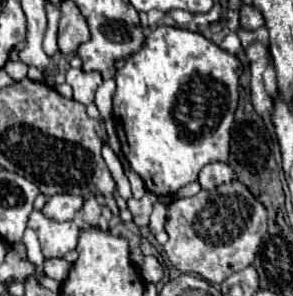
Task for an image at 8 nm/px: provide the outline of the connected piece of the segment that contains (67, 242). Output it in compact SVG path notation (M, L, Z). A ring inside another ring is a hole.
M41 211L29 215L29 227L37 233L45 259L63 259L65 253L77 247L81 229L73 221L53 221Z

